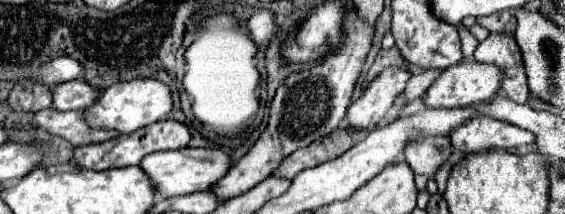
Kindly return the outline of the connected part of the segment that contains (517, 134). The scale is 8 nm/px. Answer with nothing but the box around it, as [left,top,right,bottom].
[451,118,535,152]

